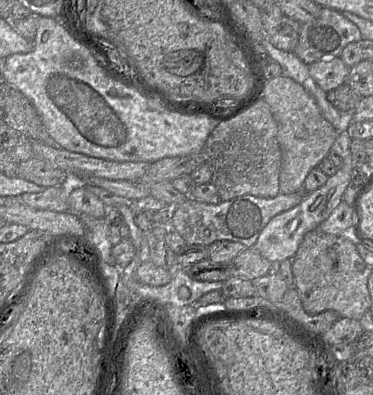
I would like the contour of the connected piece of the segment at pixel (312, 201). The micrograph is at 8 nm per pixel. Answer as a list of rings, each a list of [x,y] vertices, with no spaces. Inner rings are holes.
[[[347,132],[338,133],[331,148],[342,158],[342,166],[333,176],[328,178],[323,186],[312,192],[303,194],[303,199],[298,205],[274,216],[261,231],[254,246],[250,248],[255,248],[274,265],[279,264],[285,259],[292,259],[294,257],[305,234],[315,230],[343,201],[343,194],[350,183],[353,169],[350,151],[351,140]]]

